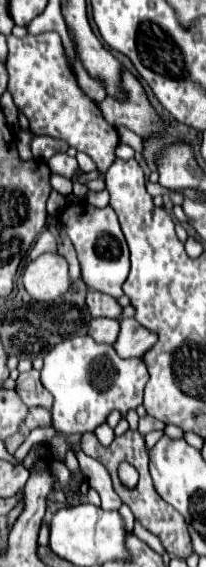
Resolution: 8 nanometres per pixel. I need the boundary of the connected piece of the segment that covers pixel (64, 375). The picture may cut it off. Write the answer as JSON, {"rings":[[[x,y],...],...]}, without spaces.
{"rings":[[[73,337],[67,341],[61,341],[55,345],[43,359],[41,369],[41,383],[43,387],[55,397],[53,403],[53,427],[61,435],[73,435],[73,433],[85,433],[93,431],[101,423],[107,421],[107,415],[113,409],[119,409],[123,415],[129,409],[137,409],[143,403],[143,387],[147,383],[147,367],[143,365],[143,359],[121,359],[111,345],[99,345],[91,341],[91,337]]]}

